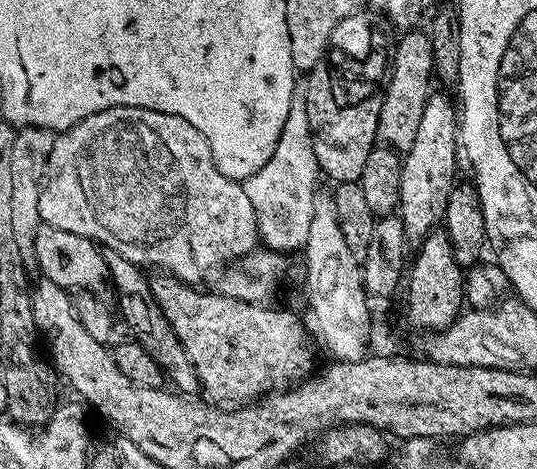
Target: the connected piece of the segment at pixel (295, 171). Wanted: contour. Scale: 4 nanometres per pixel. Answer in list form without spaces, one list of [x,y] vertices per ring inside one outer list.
[[[299,82],[294,88],[289,117],[282,127],[273,157],[257,174],[242,183],[253,205],[259,239],[266,249],[278,252],[306,249],[320,178],[319,163],[313,154],[312,131],[309,130],[307,87]]]

